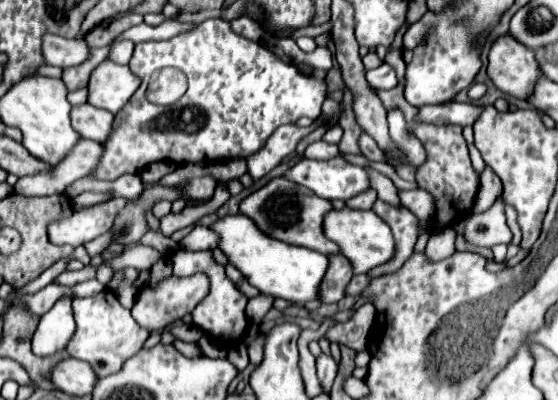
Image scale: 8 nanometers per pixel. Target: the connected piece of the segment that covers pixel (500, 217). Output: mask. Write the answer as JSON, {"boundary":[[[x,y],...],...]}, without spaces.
{"boundary":[[[498,197],[484,213],[472,213],[462,229],[462,237],[476,247],[494,247],[498,243],[510,243],[512,233],[504,217],[504,201]]]}

